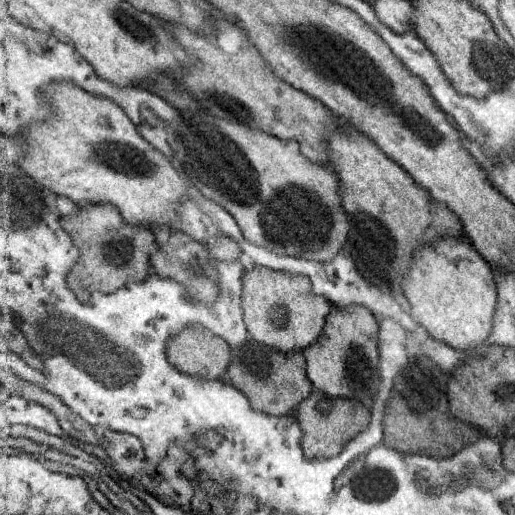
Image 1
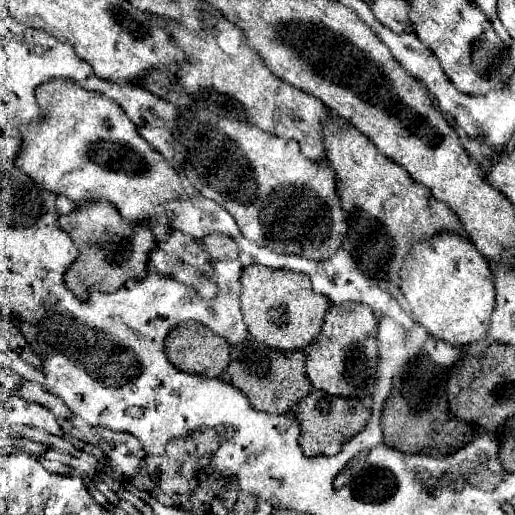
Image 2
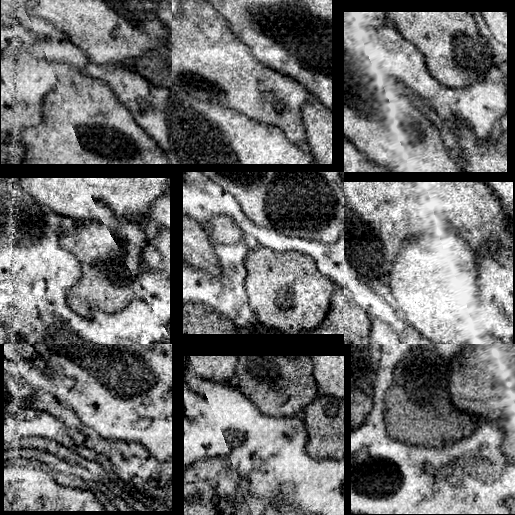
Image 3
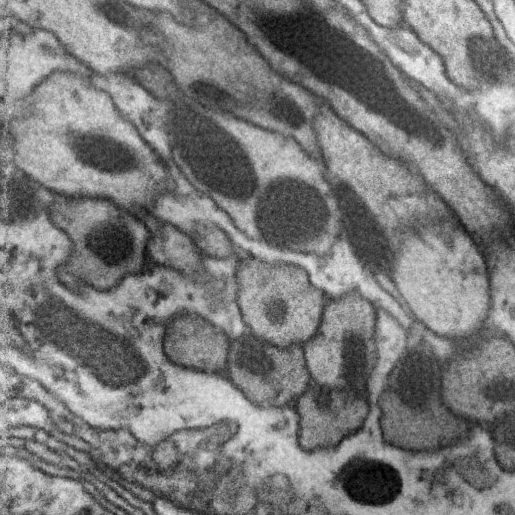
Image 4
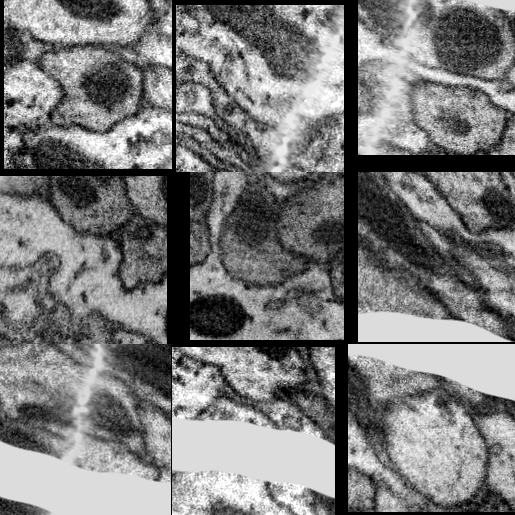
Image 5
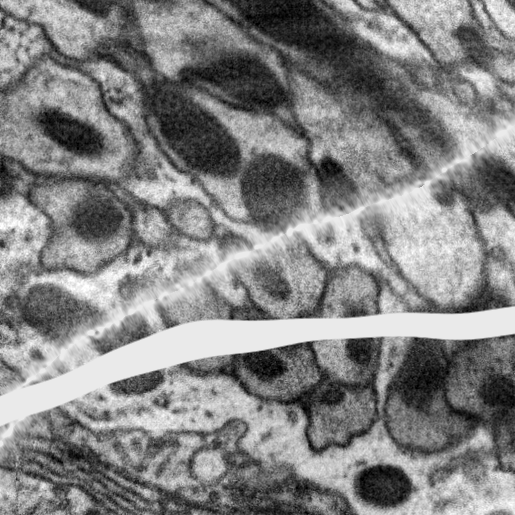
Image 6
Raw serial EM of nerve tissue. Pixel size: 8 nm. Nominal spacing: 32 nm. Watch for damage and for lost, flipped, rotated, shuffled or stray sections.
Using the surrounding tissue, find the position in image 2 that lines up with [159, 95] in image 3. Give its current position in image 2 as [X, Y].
[163, 108]

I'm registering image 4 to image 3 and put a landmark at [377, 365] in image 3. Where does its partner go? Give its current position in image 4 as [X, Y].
[374, 371]

